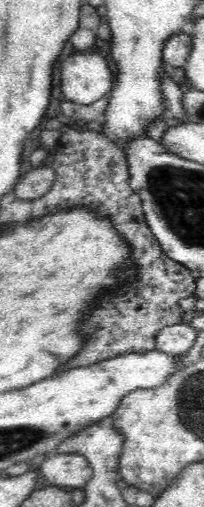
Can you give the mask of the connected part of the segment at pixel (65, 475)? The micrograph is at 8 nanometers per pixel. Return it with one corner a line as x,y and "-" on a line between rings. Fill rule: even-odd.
51,453
40,460
40,476
54,486
84,488
93,470
86,457
79,454

